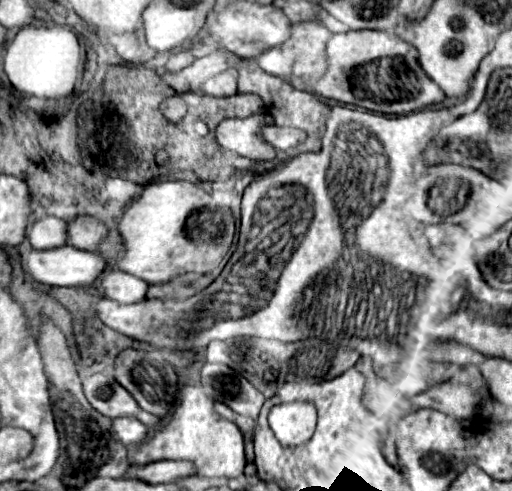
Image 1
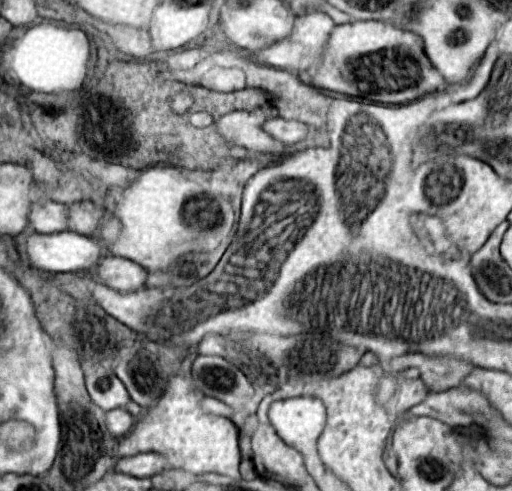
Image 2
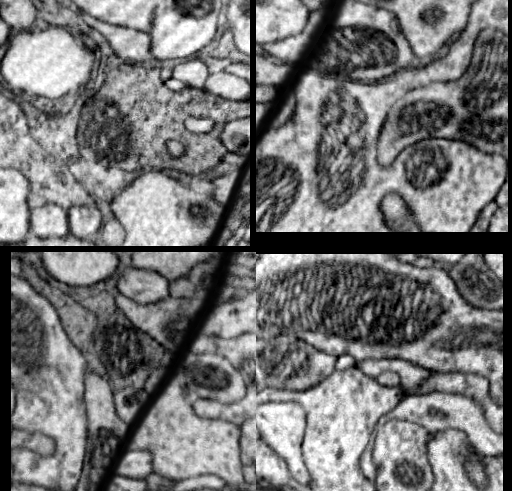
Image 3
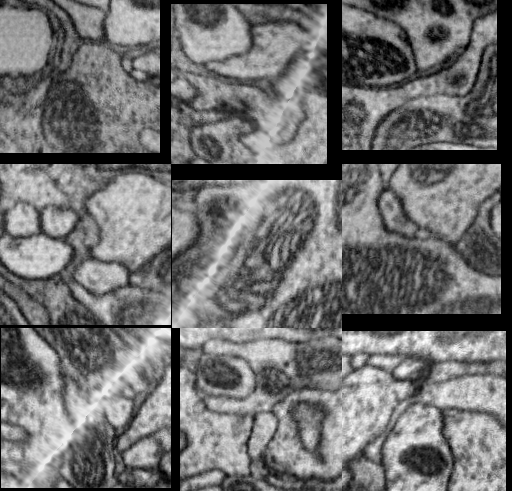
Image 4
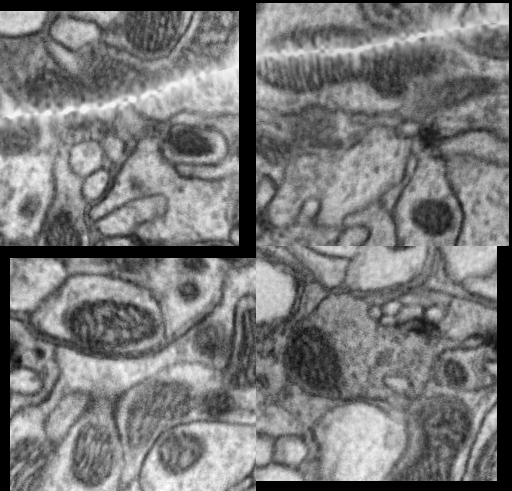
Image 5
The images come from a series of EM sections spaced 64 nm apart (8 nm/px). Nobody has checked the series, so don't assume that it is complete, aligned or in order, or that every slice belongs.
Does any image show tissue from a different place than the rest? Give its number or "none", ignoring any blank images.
none

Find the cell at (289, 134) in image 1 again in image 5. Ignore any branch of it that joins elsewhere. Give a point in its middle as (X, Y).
(19, 379)

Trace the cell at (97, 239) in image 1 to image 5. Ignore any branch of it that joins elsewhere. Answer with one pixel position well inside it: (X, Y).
(289, 451)

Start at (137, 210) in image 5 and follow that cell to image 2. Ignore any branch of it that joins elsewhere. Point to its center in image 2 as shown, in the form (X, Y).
(146, 465)

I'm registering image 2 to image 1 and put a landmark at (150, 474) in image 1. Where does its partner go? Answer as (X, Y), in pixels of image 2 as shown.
(138, 466)

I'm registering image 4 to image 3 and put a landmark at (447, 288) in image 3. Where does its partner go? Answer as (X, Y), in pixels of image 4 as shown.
(460, 255)

